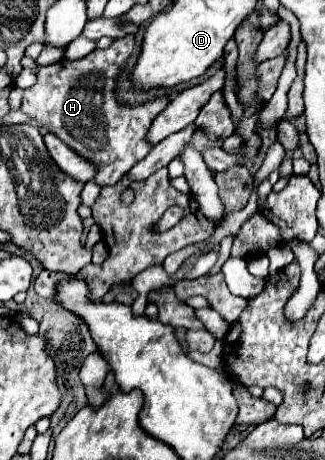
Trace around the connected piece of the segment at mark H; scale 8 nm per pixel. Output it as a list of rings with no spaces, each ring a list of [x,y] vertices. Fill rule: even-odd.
[[[134,36],[116,38],[106,50],[96,48],[80,60],[62,58],[56,64],[38,68],[38,82],[24,90],[22,112],[32,116],[40,128],[50,130],[80,156],[98,164],[96,184],[114,186],[138,160],[142,160],[150,144],[146,142],[148,128],[156,114],[168,106],[168,98],[158,98],[142,106],[120,106],[114,96],[116,74],[126,64],[134,50]],[[96,130],[104,130],[102,144],[96,136]],[[106,154],[106,158],[98,156]]]

